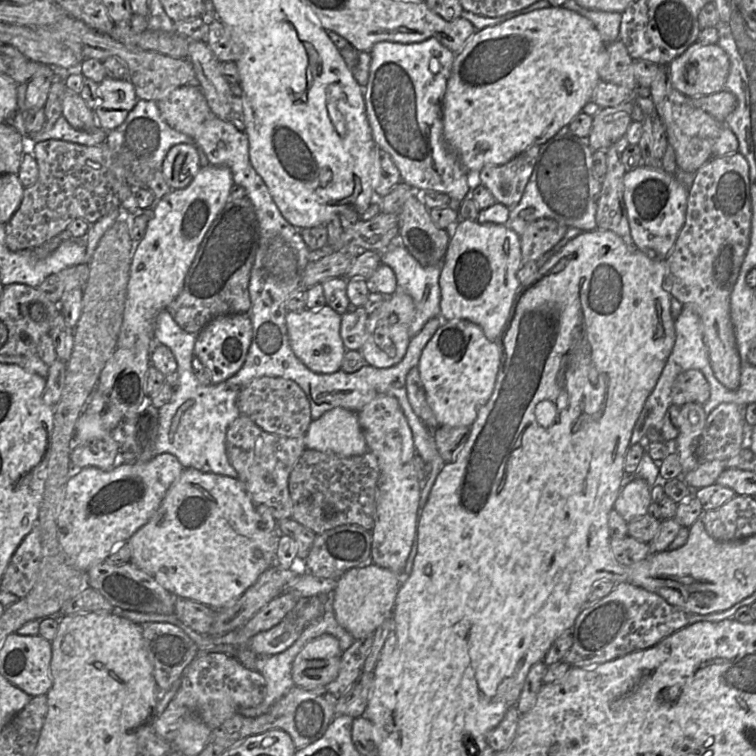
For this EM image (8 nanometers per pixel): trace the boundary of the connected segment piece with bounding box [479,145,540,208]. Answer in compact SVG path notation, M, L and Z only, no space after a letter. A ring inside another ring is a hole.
M534 145L502 165L486 165L479 171L480 182L498 203L508 208L521 200L538 159L540 145Z

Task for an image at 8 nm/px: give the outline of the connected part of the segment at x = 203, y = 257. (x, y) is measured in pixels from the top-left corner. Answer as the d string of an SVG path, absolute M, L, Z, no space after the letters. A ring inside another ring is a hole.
M244 196L227 202L203 238L181 292L166 308L184 331L198 334L218 316L249 314L248 286L258 241L259 226L251 201Z

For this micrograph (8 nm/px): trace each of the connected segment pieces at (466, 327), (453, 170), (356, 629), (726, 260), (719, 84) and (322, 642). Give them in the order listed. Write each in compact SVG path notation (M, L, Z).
M464 319L442 320L442 324L424 347L417 365L427 402L439 426L471 427L479 410L493 393L501 362L502 354L498 343L489 340L479 325Z
M436 38L412 44L378 42L369 54L369 77L363 88L363 95L374 142L379 149L390 154L400 172L401 181L420 193L437 191L447 194L452 200L450 208L458 212L465 198L470 197L467 183L468 171L457 154L445 143L442 119L442 103L455 54Z
M372 562L346 571L337 579L336 587L331 594L331 604L337 623L355 640L374 634L376 629L392 616L402 580L402 575Z
M739 152L713 158L695 174L689 188L685 223L666 258L664 288L683 305L692 306L699 314L714 374L730 390L739 387L741 376L741 360L730 316L730 297L750 244L751 221L749 164L746 158Z
M696 42L667 67L673 87L684 96L698 98L725 89L730 62L718 44Z
M330 634L310 640L295 657L292 680L295 686L316 689L336 679L342 651L339 641Z

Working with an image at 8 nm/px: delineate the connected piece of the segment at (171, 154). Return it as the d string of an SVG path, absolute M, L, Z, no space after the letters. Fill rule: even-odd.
M177 144L166 154L161 172L172 190L186 188L200 169L199 149L192 144Z

